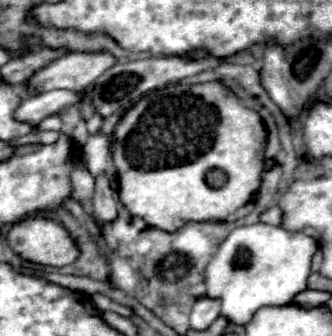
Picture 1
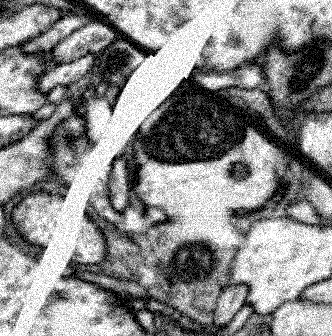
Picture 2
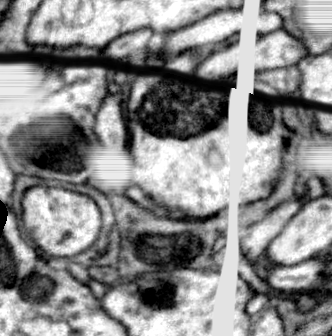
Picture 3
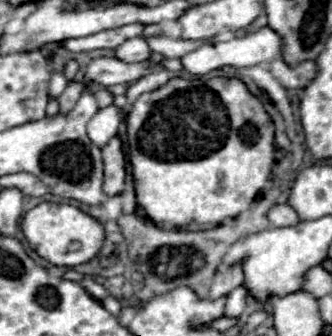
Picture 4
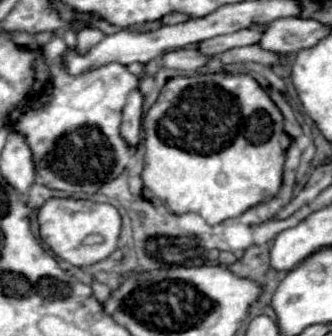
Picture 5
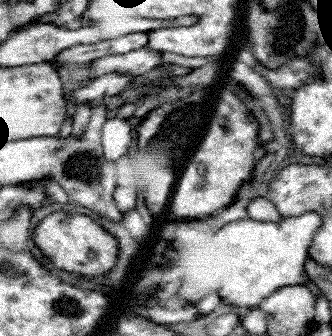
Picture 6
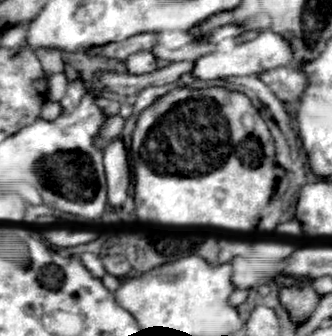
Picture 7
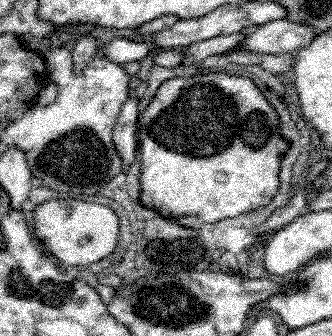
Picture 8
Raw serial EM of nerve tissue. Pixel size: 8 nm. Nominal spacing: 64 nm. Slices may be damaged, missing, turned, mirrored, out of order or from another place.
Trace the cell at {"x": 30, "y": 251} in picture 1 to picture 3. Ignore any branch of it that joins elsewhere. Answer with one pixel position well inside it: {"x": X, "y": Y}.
{"x": 64, "y": 223}

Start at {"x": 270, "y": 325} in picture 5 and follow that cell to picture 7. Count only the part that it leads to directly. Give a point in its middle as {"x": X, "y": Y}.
{"x": 263, "y": 328}

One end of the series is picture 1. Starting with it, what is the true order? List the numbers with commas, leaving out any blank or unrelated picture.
1, 2, 6, 4, 7, 3, 8, 5

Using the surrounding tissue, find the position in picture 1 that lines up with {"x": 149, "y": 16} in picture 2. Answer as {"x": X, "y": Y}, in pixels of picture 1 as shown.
{"x": 175, "y": 18}

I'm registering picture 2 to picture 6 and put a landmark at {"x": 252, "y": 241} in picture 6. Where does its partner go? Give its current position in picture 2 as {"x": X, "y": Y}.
{"x": 294, "y": 242}

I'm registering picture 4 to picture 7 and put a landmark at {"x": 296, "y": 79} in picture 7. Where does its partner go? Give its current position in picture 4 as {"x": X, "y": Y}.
{"x": 296, "y": 65}

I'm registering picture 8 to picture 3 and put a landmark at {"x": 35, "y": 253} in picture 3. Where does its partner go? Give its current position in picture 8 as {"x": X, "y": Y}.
{"x": 47, "y": 262}

